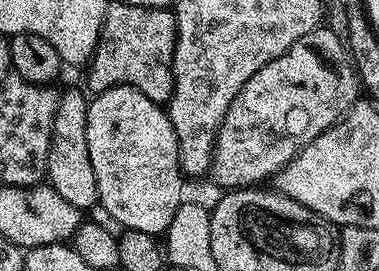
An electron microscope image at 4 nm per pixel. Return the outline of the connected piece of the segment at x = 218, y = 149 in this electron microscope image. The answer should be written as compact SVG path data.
M308 38L295 41L295 45L288 47L282 55L263 65L254 75L248 76L242 82L245 84L228 100L221 126L217 128L213 139L211 164L211 176L221 189L239 189L244 185L253 185L256 184L253 183L256 179L263 178L268 171L276 172L294 150L292 139L299 138L312 123L326 122L324 119L328 117L329 110L337 103L337 75L321 56L320 45L309 42L313 41Z

